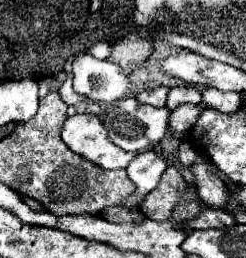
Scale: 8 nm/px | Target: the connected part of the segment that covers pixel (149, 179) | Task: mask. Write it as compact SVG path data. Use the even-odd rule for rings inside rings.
M153 150L137 154L131 160L131 164L127 166L127 174L133 180L133 184L137 186L137 190L129 200L123 202L123 206L137 208L139 200L143 200L143 196L147 196L147 192L151 192L159 184L165 168L167 168L167 162L163 158L159 158Z

